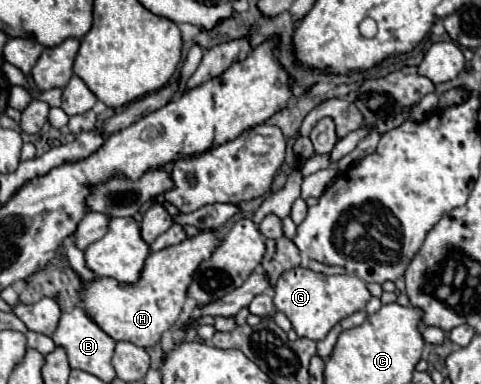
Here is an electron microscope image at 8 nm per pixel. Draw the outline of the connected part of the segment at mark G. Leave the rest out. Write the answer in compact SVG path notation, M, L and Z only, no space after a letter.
M295 267L291 271L285 271L277 279L273 303L277 311L287 315L287 319L293 323L293 329L297 331L299 337L319 341L341 319L353 315L355 311L363 311L369 299L371 299L371 293L367 291L367 285L355 275L327 277L321 273L313 273L311 269L305 269L305 267Z

